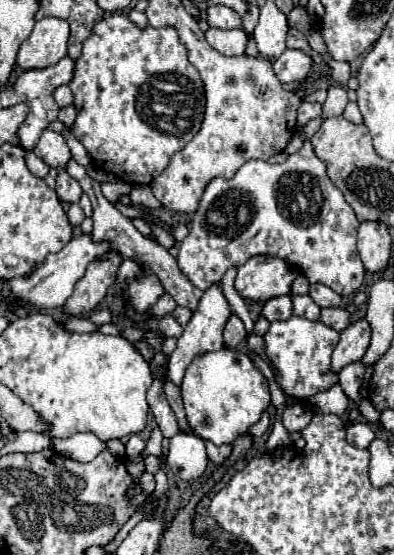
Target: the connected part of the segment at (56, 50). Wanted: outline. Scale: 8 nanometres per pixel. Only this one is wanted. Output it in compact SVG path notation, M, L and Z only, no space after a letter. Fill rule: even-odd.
M42 18L36 22L32 34L18 50L18 66L22 70L40 70L58 64L68 52L70 28L66 20Z

